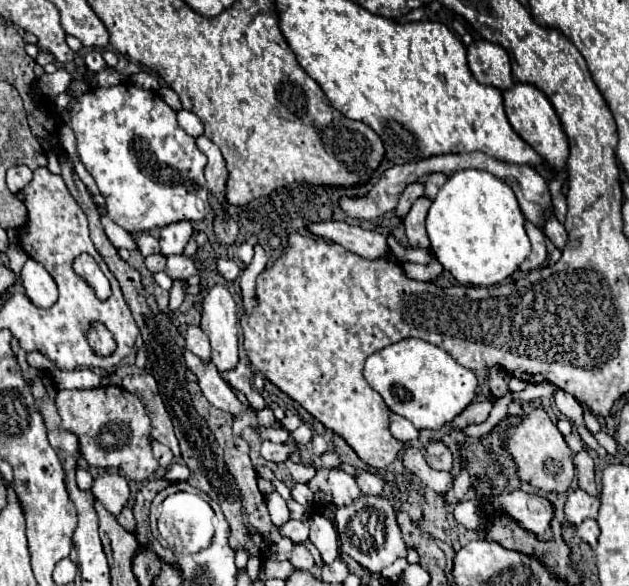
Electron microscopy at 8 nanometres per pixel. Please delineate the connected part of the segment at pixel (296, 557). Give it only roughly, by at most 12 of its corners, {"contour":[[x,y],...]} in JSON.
{"contour":[[296,544],[290,556],[294,568],[310,570],[314,558],[306,546]]}

